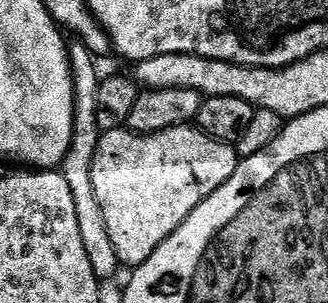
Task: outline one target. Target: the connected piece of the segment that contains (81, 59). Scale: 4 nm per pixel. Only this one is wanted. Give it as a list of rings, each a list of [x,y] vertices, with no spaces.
[[[77,41],[71,42],[68,47],[70,54],[70,73],[74,78],[74,132],[72,133],[72,141],[68,153],[60,164],[60,170],[63,177],[68,181],[68,189],[72,189],[72,197],[76,201],[76,221],[80,221],[80,237],[84,240],[84,247],[88,249],[88,261],[92,261],[92,269],[99,280],[106,281],[111,278],[110,274],[120,267],[118,258],[116,257],[116,249],[112,245],[112,241],[108,237],[108,229],[104,225],[104,213],[100,209],[100,201],[96,201],[96,189],[92,185],[92,169],[96,157],[96,149],[98,148],[98,140],[100,138],[100,130],[97,125],[98,113],[98,87],[100,75],[98,75],[98,67],[96,57],[92,52],[87,50],[83,43]]]

